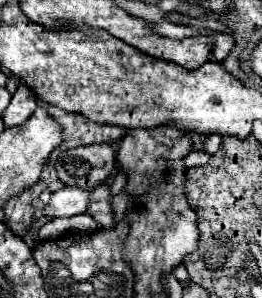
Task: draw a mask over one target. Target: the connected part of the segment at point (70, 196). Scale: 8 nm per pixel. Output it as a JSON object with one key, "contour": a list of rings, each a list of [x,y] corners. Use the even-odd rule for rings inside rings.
{"contour":[[[64,188],[52,194],[50,202],[44,208],[44,216],[60,218],[60,216],[76,216],[86,210],[86,190],[84,188]]]}

